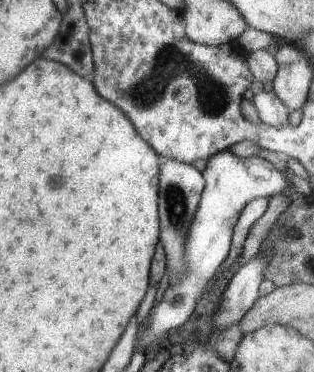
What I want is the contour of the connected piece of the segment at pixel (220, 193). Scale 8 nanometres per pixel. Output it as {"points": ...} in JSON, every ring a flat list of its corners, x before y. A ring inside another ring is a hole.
{"points":[[229,149,220,150,207,159,205,174,205,189,201,194,200,205,197,207,196,217,187,237,185,258,187,259,187,274,175,286,168,287,162,300,152,308,149,316,139,324,137,343,142,349,148,349,152,344,164,341,164,337,182,333,182,325,193,313,197,306,198,297,207,283,216,273,216,269,227,258,232,241,232,231,240,217,240,213,252,199,258,197,270,198,280,194,289,187,285,175,278,171,269,161,260,156,249,158,240,157],[152,320,150,327,144,329,144,323]]}

